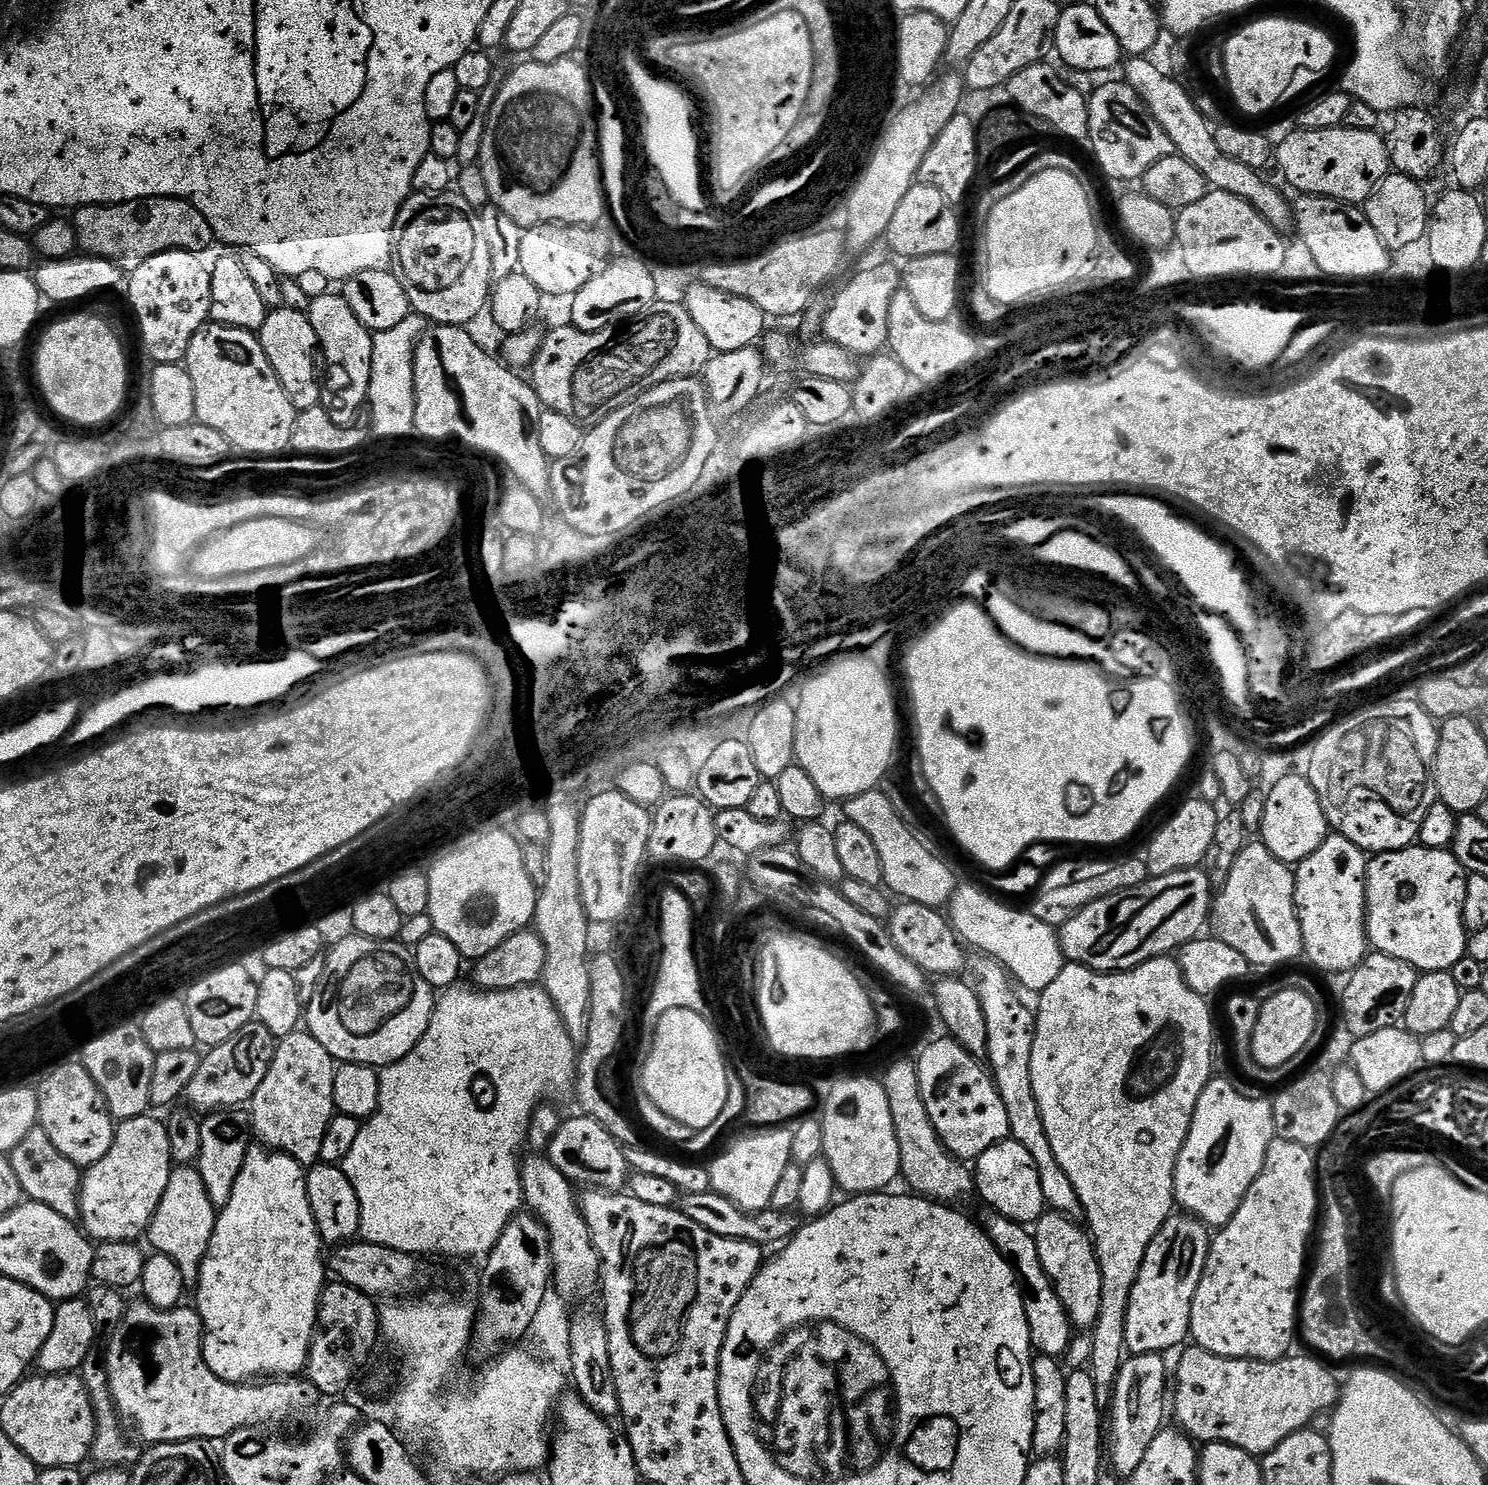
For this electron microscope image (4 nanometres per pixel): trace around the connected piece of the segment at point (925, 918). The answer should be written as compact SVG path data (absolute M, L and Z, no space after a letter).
M900 902L897 905L897 908L895 905L891 909L886 921L894 946L898 946L898 950L902 950L902 954L906 954L910 962L914 962L933 977L943 978L963 973L966 948L960 937L953 932L947 915L943 911L921 904Z

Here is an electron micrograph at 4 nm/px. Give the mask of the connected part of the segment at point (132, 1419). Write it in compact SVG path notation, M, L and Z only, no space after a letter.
M147 1302L139 1303L134 1305L133 1308L131 1305L125 1311L120 1325L117 1328L111 1329L110 1336L112 1336L112 1341L108 1344L108 1352L106 1351L106 1363L108 1365L108 1385L112 1391L112 1397L116 1403L116 1410L120 1414L121 1421L128 1426L133 1424L136 1427L137 1434L141 1436L139 1439L145 1445L177 1444L183 1440L222 1442L230 1434L234 1434L234 1430L238 1430L239 1428L267 1425L268 1408L283 1408L288 1414L296 1414L299 1411L308 1412L316 1403L321 1403L322 1397L320 1391L306 1378L268 1378L263 1382L245 1382L243 1384L231 1384L222 1378L218 1378L218 1374L214 1374L214 1370L210 1370L210 1366L206 1366L206 1362L204 1361L204 1325L200 1323L200 1313L196 1311L195 1307L155 1308L153 1304Z

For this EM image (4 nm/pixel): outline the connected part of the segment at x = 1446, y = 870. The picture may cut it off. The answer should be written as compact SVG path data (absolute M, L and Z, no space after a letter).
M1413 846L1403 848L1397 852L1377 852L1368 861L1368 873L1366 874L1366 898L1368 906L1366 909L1366 923L1368 925L1368 943L1373 949L1390 958L1398 958L1410 966L1416 968L1417 973L1426 972L1451 972L1454 962L1458 962L1468 951L1469 931L1464 926L1464 903L1466 902L1466 886L1468 885L1469 873L1462 866L1455 852L1446 848L1426 848Z

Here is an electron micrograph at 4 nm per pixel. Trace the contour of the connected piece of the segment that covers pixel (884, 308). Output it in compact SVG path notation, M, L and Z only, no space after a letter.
M876 264L852 276L836 292L832 305L822 316L823 339L852 353L853 357L871 358L888 347L887 330L891 298L902 288L902 272L892 264Z

